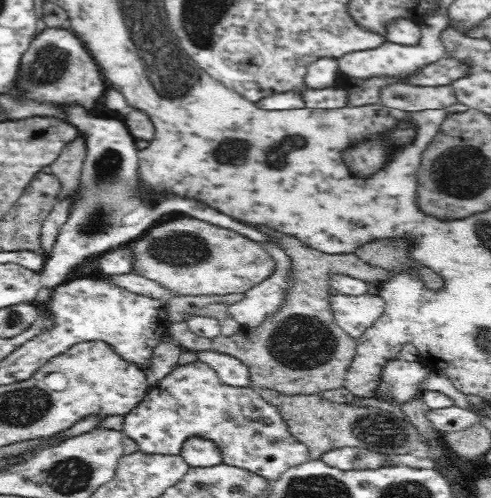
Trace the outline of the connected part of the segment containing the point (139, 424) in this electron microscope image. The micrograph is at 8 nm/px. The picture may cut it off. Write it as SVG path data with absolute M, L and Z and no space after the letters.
M196 360L192 362L192 364L186 364L186 366L176 365L174 372L168 373L158 383L153 384L153 388L150 388L150 392L146 392L144 400L142 400L136 408L133 408L126 414L124 420L122 434L126 435L126 438L134 440L136 446L138 446L138 450L146 452L148 455L177 455L181 451L183 444L186 443L186 440L189 440L192 436L199 436L199 438L210 439L211 442L214 442L215 446L218 446L219 454L222 454L222 462L224 464L228 464L232 467L245 468L245 470L250 471L252 474L258 475L263 479L268 479L271 482L278 480L289 468L304 464L311 459L308 446L304 445L304 443L300 442L298 438L290 433L288 423L286 423L286 420L282 417L280 409L274 406L274 404L270 404L270 401L266 401L266 399L262 397L260 390L256 390L250 386L235 387L222 383L217 372L213 368L210 368L204 361Z

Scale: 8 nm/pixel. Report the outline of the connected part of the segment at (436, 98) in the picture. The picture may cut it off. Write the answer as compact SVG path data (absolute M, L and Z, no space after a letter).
M402 82L384 86L380 92L380 99L380 104L404 112L439 109L457 102L451 85L420 86Z

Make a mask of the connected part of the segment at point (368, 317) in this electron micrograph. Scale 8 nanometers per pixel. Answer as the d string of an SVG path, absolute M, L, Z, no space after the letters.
M331 287L330 307L338 327L358 340L382 316L384 302L380 295L344 295Z

